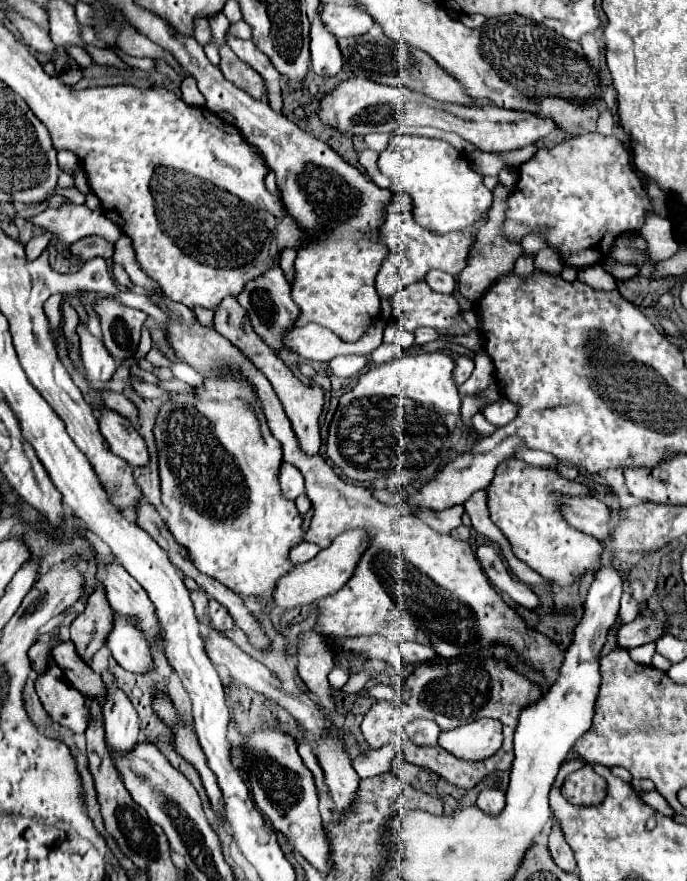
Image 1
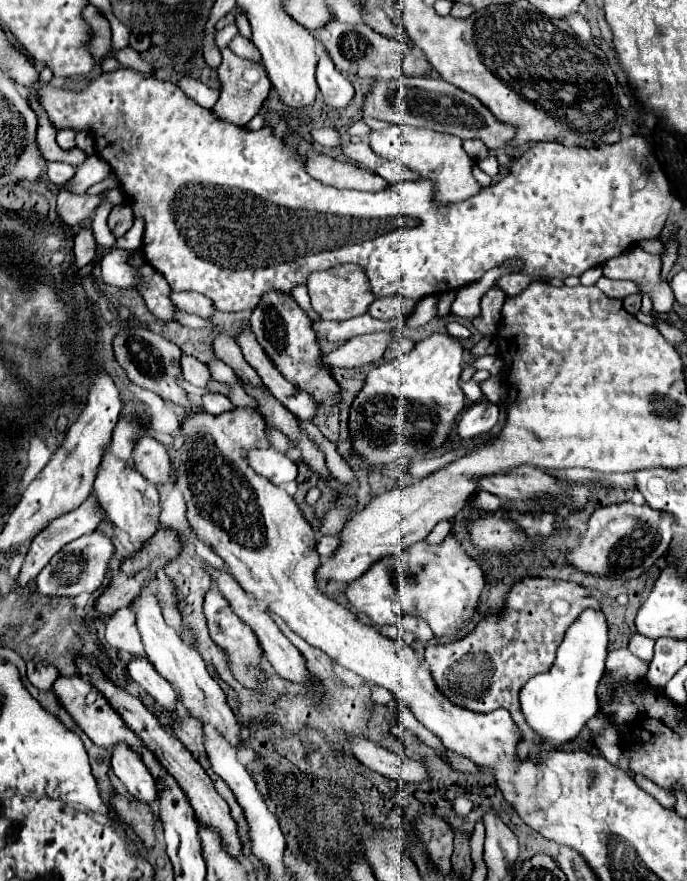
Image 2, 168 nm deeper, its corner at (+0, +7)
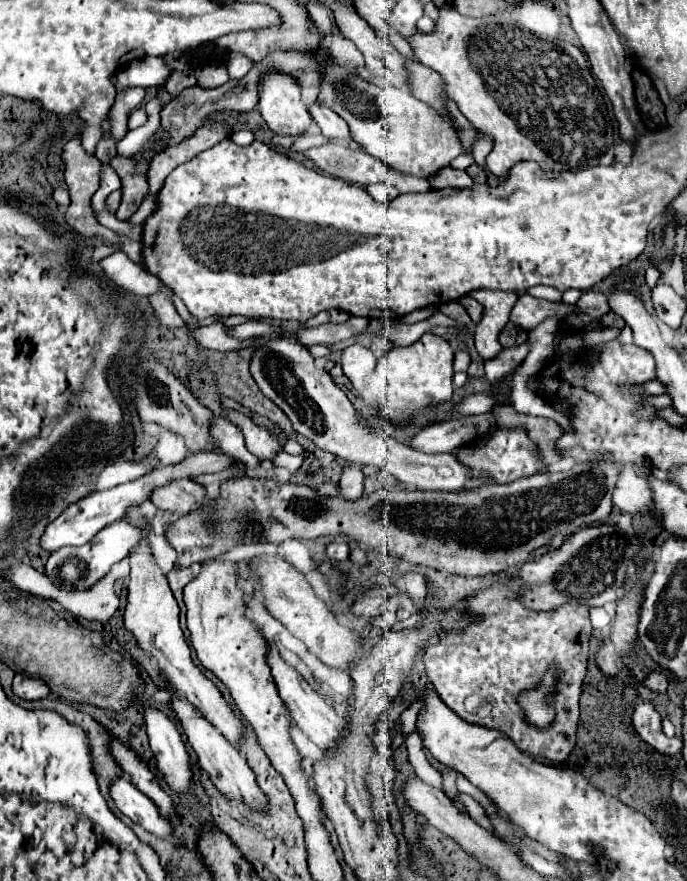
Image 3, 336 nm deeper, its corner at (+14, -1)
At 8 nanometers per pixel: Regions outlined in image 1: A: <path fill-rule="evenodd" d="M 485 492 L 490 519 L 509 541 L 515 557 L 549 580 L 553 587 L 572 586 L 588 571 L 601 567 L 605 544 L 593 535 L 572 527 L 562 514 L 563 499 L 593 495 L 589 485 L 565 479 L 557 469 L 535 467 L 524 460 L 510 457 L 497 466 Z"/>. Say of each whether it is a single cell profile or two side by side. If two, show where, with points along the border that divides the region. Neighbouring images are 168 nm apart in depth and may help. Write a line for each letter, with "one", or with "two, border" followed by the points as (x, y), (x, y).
A: one

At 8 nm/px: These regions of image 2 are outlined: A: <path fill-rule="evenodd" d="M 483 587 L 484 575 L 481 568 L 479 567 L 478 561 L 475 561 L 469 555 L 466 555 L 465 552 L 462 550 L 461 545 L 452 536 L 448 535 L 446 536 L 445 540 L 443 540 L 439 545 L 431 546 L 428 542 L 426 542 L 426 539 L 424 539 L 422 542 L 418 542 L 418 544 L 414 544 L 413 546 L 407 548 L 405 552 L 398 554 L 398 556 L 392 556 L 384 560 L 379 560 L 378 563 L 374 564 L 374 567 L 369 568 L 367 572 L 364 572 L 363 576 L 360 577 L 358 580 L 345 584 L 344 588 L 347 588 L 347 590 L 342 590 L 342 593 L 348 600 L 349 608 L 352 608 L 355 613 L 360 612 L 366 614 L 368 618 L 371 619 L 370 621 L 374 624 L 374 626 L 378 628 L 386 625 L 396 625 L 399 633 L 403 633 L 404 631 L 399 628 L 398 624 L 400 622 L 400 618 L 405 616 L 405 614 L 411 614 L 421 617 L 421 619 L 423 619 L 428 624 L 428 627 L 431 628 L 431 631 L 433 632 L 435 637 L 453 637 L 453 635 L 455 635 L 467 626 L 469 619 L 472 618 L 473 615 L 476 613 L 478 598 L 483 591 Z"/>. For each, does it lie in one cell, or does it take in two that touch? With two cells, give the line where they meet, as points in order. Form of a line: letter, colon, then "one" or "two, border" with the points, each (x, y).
A: one

